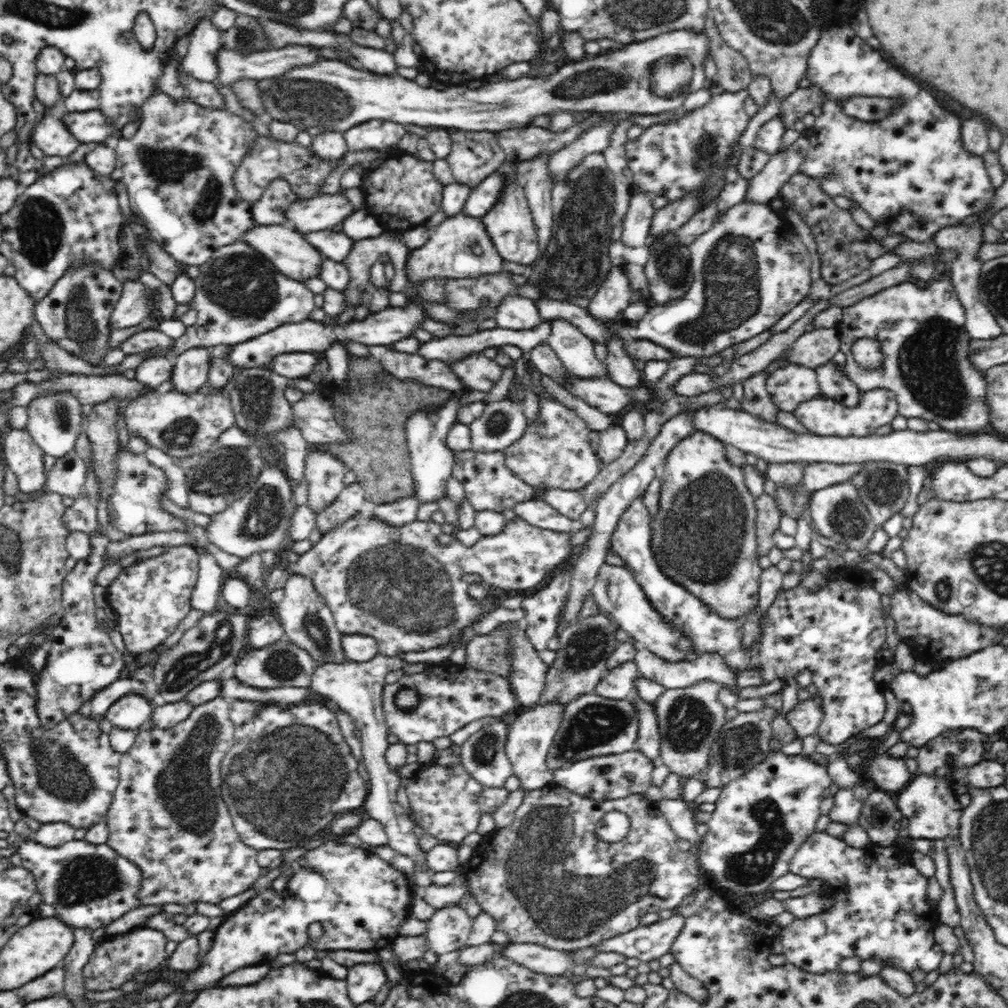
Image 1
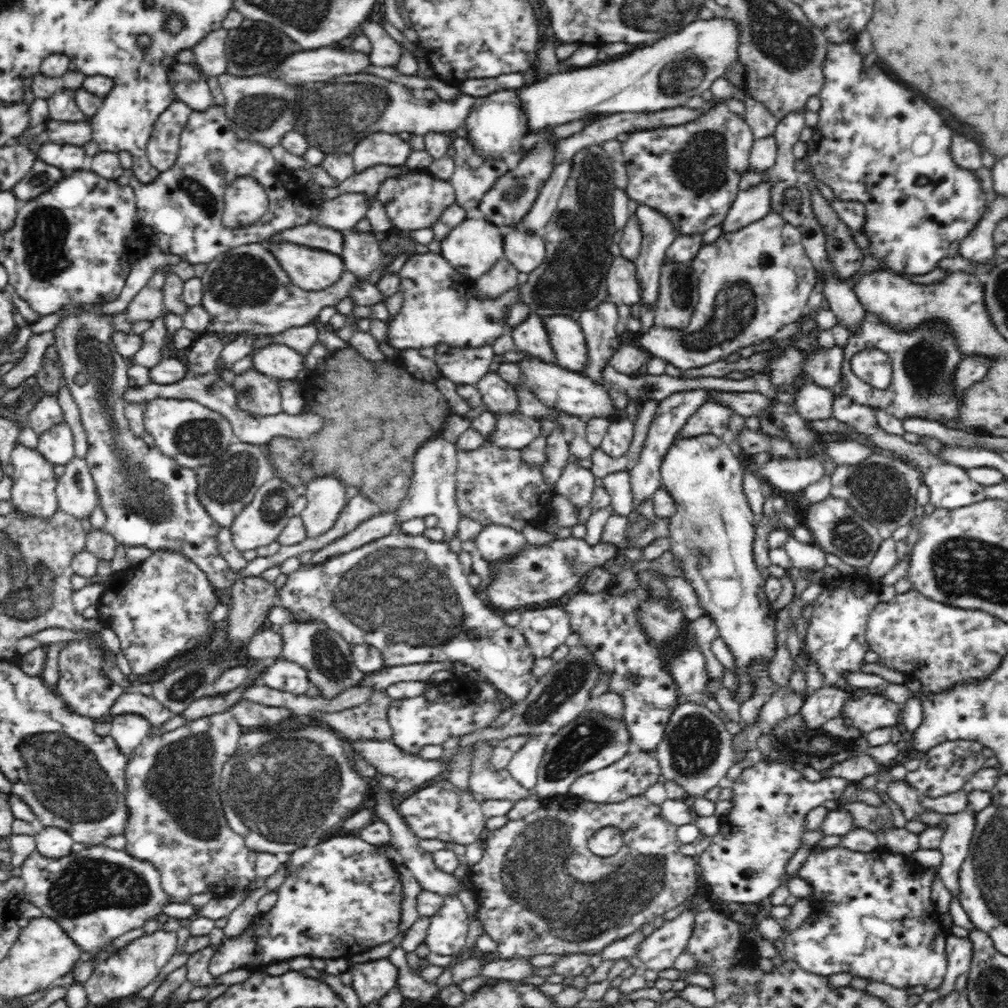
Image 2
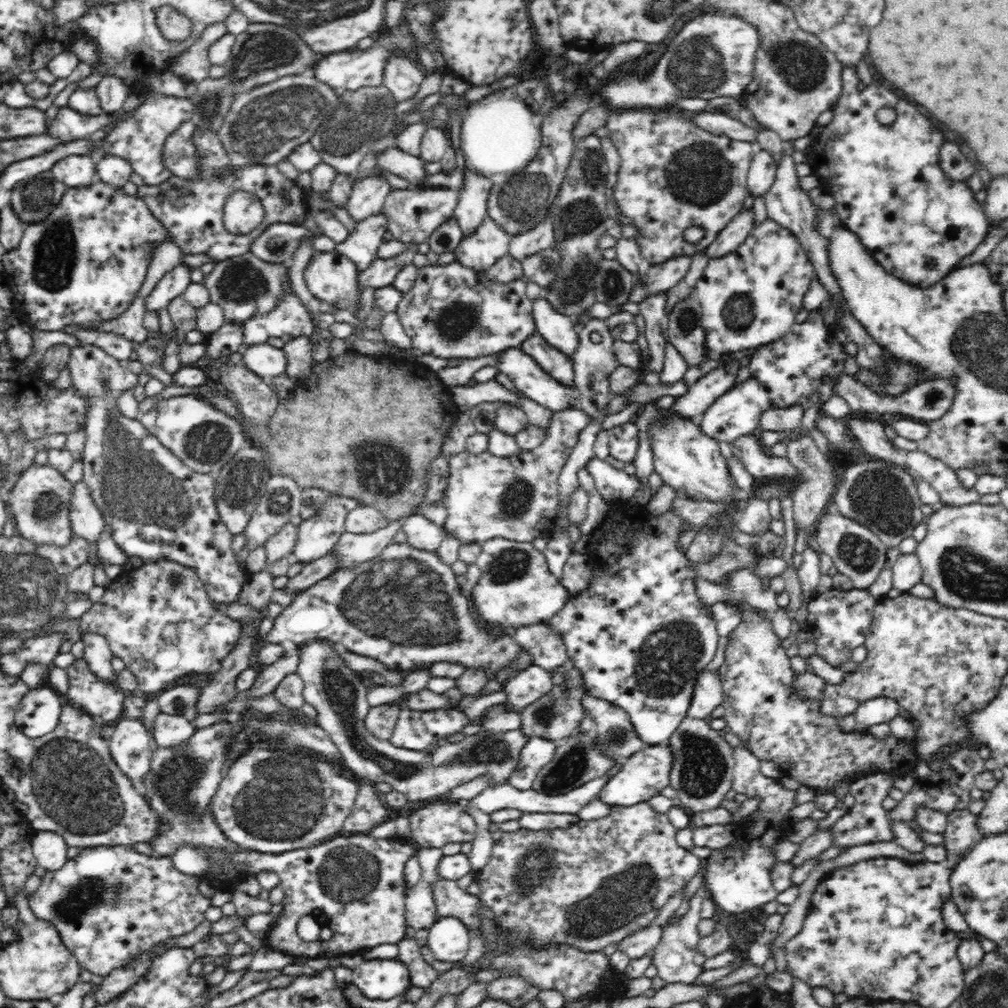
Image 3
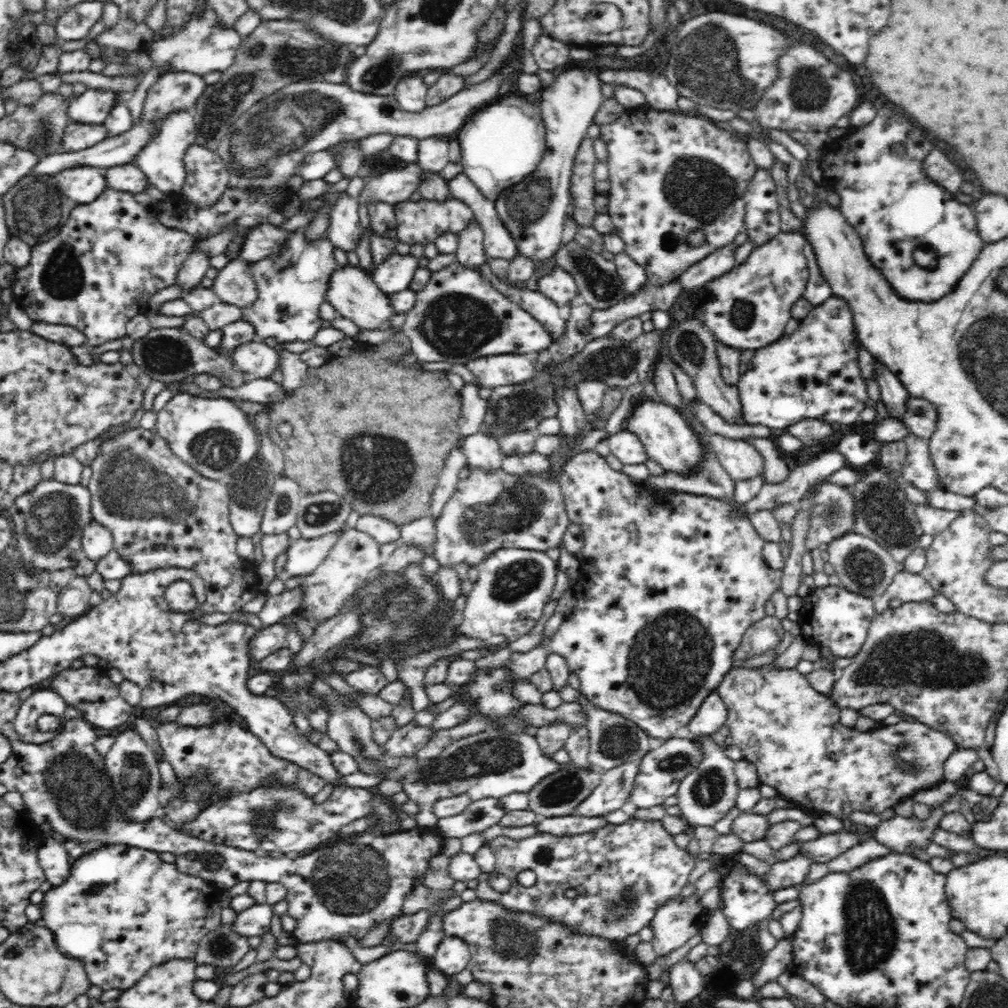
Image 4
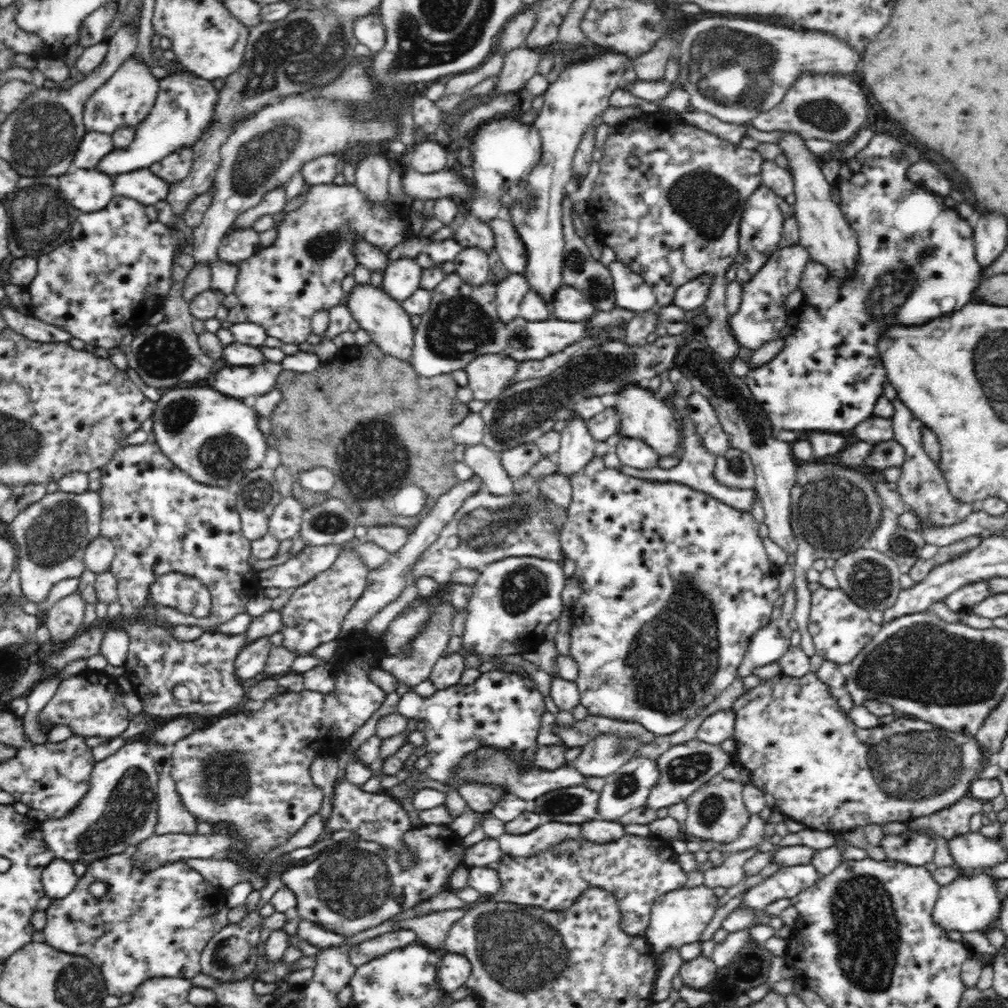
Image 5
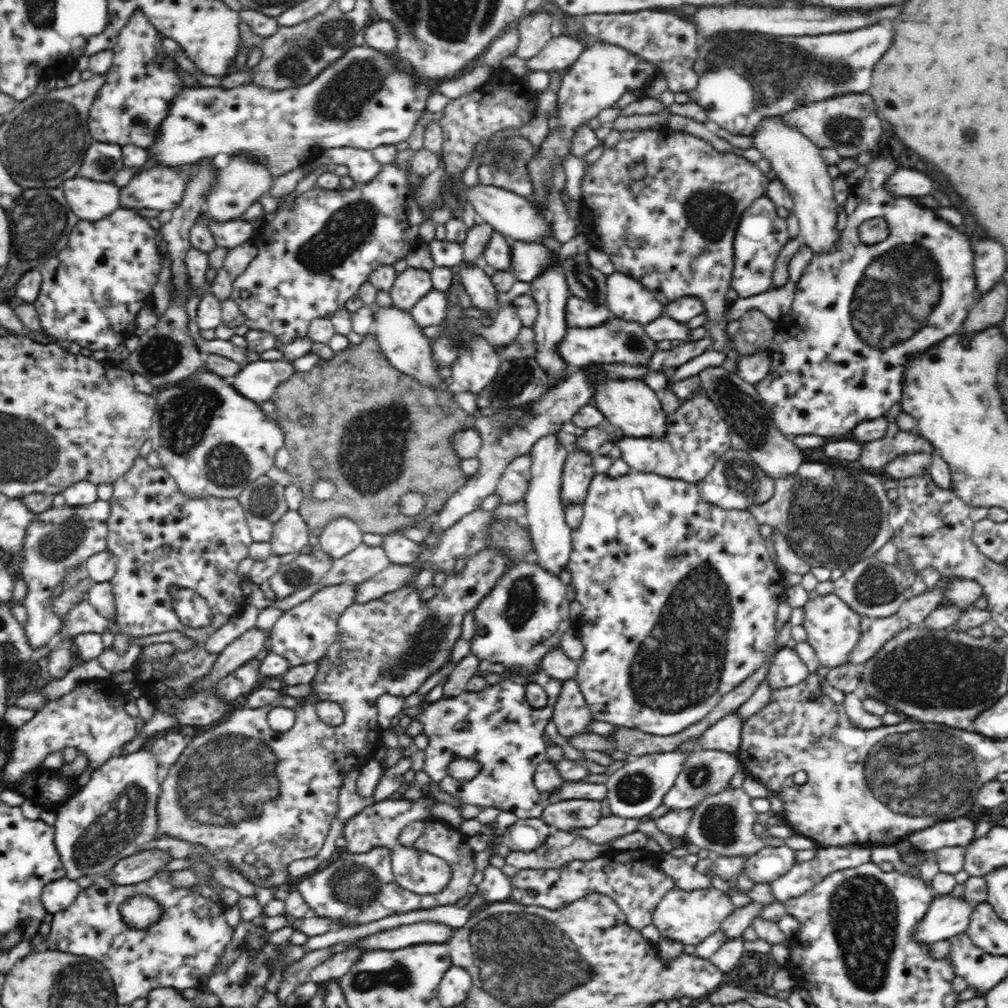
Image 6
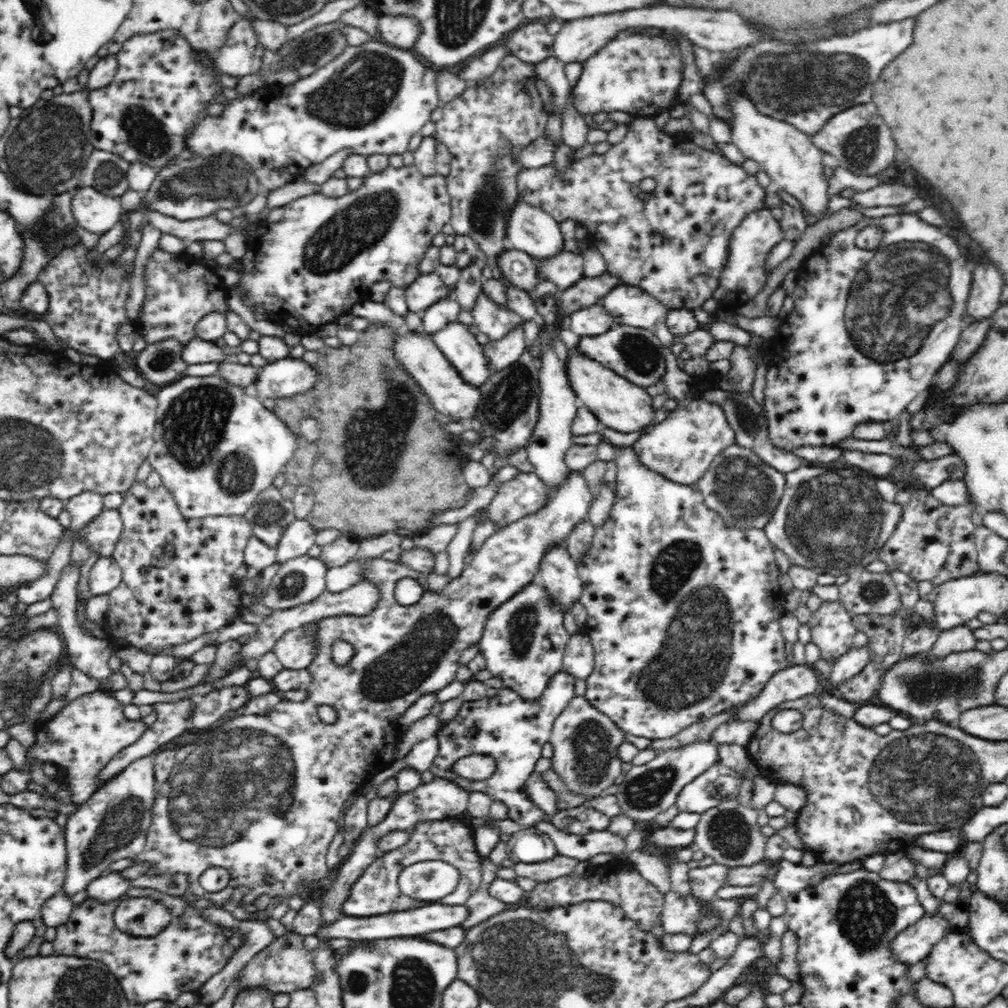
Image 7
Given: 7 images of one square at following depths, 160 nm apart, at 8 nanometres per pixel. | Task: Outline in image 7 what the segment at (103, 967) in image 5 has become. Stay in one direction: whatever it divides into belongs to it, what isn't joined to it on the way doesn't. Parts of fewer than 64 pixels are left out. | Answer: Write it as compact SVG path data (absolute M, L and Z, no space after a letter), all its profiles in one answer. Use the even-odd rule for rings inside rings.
M130 888L125 894L122 894L120 898L114 898L114 899L108 899L107 901L100 901L97 897L88 897L85 901L80 903L79 905L75 905L73 908L73 911L71 912L70 918L67 920L66 923L62 923L62 926L58 926L56 937L53 940L53 948L54 948L54 955L76 955L78 958L92 958L92 959L98 959L100 962L103 962L108 969L110 969L110 972L114 974L114 976L118 979L118 982L120 986L122 987L124 995L126 995L126 1000L128 1000L128 1004L146 1004L146 1002L152 1002L152 1000L176 1000L182 992L195 992L198 989L201 988L202 985L205 984L205 982L214 976L214 974L218 974L222 968L224 968L225 964L230 960L230 958L233 957L233 954L235 953L230 947L228 943L228 935L224 936L224 928L220 925L216 925L215 923L212 923L211 921L204 920L200 914L198 914L198 910L196 908L192 908L186 900L184 900L183 896L168 896L168 894L160 892L159 890L156 890L154 888L139 888L137 891ZM138 895L140 898L142 896L148 896L152 899L157 900L158 902L161 902L166 906L166 908L169 908L171 911L171 922L169 926L160 934L157 934L156 936L152 937L142 937L142 936L130 936L128 933L122 932L114 922L114 910L116 910L116 907L122 900L130 899L132 896Z

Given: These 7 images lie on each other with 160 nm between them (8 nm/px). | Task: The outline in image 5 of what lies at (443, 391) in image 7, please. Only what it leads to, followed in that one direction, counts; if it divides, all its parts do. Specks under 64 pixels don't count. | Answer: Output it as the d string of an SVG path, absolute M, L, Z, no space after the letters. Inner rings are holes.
M356 286L352 296L348 298L347 312L358 320L360 328L369 335L374 345L385 351L386 354L396 355L400 359L408 359L412 363L412 348L414 348L414 327L410 323L410 315L406 309L380 287Z

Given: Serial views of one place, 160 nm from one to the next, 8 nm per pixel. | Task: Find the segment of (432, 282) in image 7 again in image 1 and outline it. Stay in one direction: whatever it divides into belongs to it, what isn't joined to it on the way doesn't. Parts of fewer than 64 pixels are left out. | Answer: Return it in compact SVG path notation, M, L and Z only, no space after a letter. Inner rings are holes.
M246 242L218 247L200 266L200 274L193 278L195 294L192 304L197 312L196 324L188 326L186 334L174 341L171 349L152 349L142 354L126 355L118 365L109 366L107 375L122 375L126 370L139 368L146 358L180 356L188 349L234 345L252 340L274 330L280 324L302 322L314 310L314 293L297 279L279 272L270 259Z

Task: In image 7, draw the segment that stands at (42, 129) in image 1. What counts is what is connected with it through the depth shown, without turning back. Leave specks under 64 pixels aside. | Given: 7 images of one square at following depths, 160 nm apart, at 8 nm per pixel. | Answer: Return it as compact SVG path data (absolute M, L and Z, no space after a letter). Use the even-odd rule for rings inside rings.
M89 186L72 191L72 213L80 227L97 236L111 230L123 214L120 197L108 196Z

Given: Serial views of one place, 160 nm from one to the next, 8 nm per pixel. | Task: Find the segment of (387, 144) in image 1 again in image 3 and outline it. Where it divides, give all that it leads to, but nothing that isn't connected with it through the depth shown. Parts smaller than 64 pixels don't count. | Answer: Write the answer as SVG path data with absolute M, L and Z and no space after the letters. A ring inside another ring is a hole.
M397 147L387 148L386 151L377 155L377 165L402 179L416 184L427 176L425 162L419 157L410 155Z

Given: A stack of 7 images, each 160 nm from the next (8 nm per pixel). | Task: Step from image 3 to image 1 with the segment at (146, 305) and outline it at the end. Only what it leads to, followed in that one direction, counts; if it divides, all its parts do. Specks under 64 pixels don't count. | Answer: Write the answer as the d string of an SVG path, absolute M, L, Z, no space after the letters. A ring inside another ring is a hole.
M126 281L119 301L110 314L110 330L136 326L147 316L141 281Z

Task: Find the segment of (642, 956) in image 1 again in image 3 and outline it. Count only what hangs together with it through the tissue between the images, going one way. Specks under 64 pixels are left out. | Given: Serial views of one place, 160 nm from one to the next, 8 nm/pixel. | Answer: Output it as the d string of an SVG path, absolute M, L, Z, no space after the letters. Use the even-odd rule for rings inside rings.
M706 885L700 886L701 889L689 900L689 909L686 914L681 916L678 922L672 922L672 924L667 924L662 932L662 938L660 942L656 945L656 948L652 950L653 963L656 966L658 976L662 980L670 984L674 982L681 982L682 984L694 985L694 981L703 971L703 965L696 965L694 960L694 955L697 953L698 946L698 922L700 922L700 910L702 906L702 901L708 896L708 890L706 890Z

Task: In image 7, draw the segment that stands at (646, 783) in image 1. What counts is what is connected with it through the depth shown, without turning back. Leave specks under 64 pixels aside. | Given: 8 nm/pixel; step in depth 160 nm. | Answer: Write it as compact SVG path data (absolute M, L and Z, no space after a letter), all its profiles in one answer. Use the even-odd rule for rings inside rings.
M715 761L683 786L675 805L682 812L702 814L710 807L718 806L723 799L738 795L738 789L744 784L743 775L721 761Z

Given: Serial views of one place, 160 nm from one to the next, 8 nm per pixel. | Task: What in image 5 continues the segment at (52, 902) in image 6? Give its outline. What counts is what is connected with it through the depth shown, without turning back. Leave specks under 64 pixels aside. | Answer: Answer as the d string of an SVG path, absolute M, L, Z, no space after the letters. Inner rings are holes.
M56 859L50 862L46 868L43 868L41 878L45 896L48 898L63 898L74 890L78 877L73 871L72 864L62 859Z

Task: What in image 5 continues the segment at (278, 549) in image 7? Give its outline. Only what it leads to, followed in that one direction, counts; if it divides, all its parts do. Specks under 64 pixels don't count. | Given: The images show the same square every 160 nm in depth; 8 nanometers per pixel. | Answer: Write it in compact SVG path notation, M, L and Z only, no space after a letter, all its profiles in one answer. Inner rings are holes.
M290 493L290 498L284 498L269 512L268 533L279 542L295 539L300 530L302 522L303 506L300 501Z

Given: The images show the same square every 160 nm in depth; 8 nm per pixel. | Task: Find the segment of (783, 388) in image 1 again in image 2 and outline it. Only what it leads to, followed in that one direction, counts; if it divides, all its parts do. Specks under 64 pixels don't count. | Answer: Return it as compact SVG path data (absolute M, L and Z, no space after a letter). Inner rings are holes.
M812 380L798 390L796 396L796 411L803 419L826 419L832 415L834 394L826 387L820 388L812 384Z

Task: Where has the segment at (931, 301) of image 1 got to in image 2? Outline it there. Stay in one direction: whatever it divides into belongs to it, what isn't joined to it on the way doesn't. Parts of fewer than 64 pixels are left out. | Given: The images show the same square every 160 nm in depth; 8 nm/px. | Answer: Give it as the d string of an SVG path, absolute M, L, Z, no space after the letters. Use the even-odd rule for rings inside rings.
M869 309L863 312L859 323L847 336L847 344L843 348L842 382L843 394L852 402L871 407L885 407L896 418L907 419L910 416L920 416L928 420L952 420L958 417L960 400L956 398L956 366L962 360L962 354L957 349L953 334L941 320L930 320L916 326L912 332L895 330L893 326L881 322L877 313ZM877 348L885 352L892 363L892 377L885 389L874 388L855 376L851 370L851 358L854 354Z

